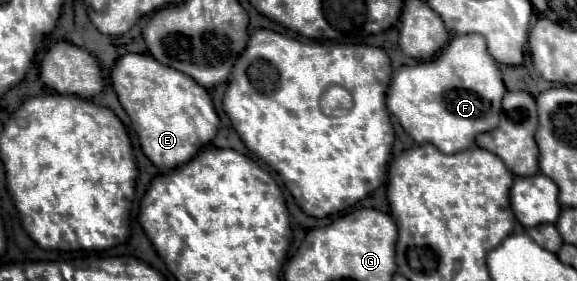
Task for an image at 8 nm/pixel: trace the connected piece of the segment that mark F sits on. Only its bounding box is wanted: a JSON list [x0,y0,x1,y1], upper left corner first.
[387,34,505,154]

